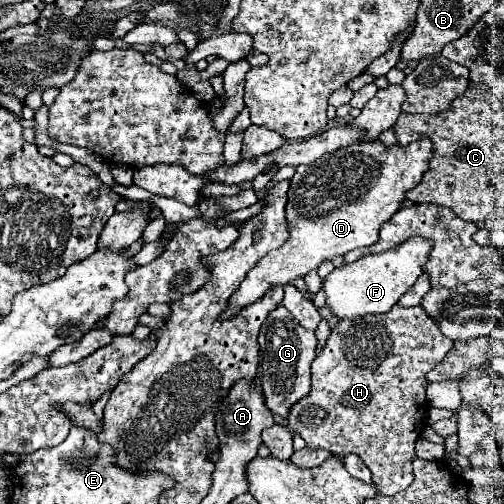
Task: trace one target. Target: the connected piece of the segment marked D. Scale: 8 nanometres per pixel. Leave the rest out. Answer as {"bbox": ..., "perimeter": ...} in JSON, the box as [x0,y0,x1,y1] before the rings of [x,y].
{"bbox":[217,137,433,321],"perimeter":[[[427,137],[407,147],[385,147],[379,141],[371,141],[337,149],[309,165],[297,167],[285,207],[289,239],[279,249],[269,251],[247,273],[217,321],[235,317],[243,307],[265,297],[275,285],[285,287],[293,279],[301,279],[309,271],[319,269],[325,261],[333,261],[353,249],[375,245],[381,225],[401,209],[405,191],[421,181],[431,155],[433,145]]]}

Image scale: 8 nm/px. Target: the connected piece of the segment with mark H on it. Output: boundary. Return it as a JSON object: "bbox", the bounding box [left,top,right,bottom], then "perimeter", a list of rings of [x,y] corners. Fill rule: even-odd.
{"bbox":[283,305,453,495],"perimeter":[[[393,305],[389,315],[365,315],[365,317],[359,317],[359,319],[343,319],[339,321],[339,325],[331,331],[329,339],[327,339],[327,345],[325,349],[315,357],[315,361],[311,363],[311,391],[305,399],[297,401],[289,415],[285,417],[283,425],[291,431],[291,433],[297,433],[305,439],[307,447],[309,449],[327,449],[329,453],[333,455],[349,455],[349,453],[355,453],[363,459],[363,463],[367,463],[367,467],[371,469],[373,473],[373,481],[375,481],[375,487],[381,495],[395,495],[399,491],[403,491],[405,487],[411,485],[413,481],[413,471],[411,471],[411,463],[415,459],[415,441],[419,439],[423,427],[425,427],[425,413],[427,413],[427,399],[425,399],[425,387],[427,387],[427,379],[425,379],[425,373],[429,369],[433,369],[437,363],[441,363],[443,355],[449,353],[449,349],[453,347],[453,341],[447,339],[439,327],[433,323],[433,319],[429,319],[429,315],[425,313],[425,309],[421,305],[417,307],[401,307],[401,305]]]}

